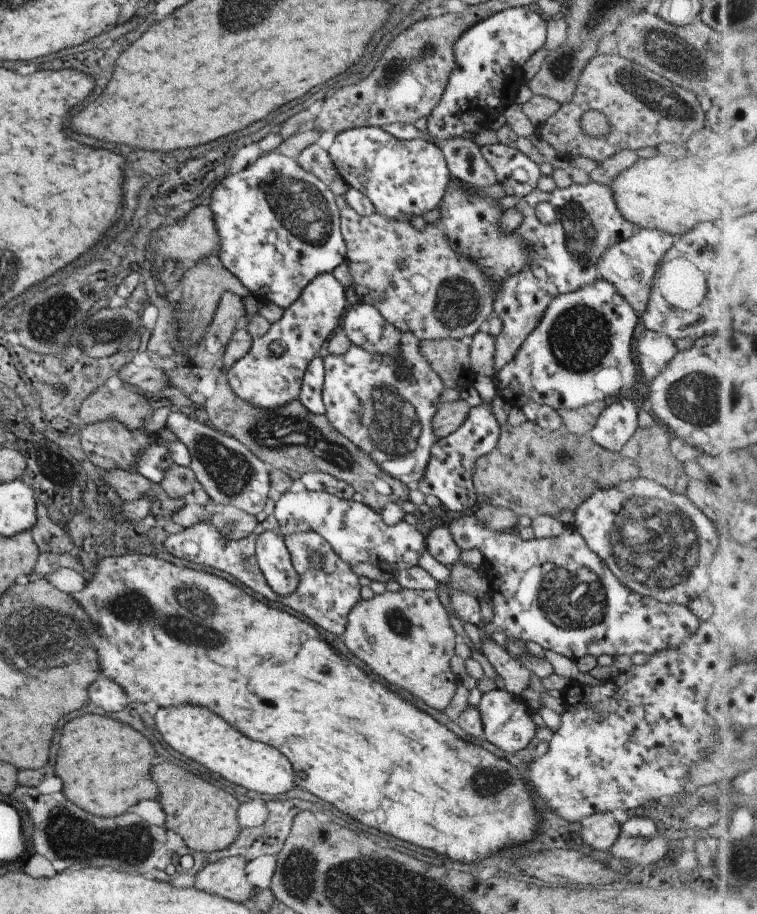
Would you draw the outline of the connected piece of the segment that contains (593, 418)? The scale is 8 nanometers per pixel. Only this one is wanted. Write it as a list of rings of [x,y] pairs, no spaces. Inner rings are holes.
[[[604,400],[593,402],[586,407],[564,409],[557,411],[564,424],[564,430],[570,430],[575,435],[589,435],[594,428],[599,414],[607,407]]]

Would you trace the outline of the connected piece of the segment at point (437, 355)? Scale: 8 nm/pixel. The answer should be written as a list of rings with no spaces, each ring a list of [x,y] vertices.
[[[460,339],[420,340],[422,356],[439,374],[445,388],[461,389],[469,386],[473,378],[469,345]]]

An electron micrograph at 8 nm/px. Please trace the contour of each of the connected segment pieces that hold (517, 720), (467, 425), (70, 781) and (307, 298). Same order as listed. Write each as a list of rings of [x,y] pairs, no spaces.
[[[493,689],[483,694],[479,705],[479,713],[483,722],[483,736],[506,752],[518,752],[537,734],[538,726],[531,719],[530,706],[520,696],[515,697],[506,689]]]
[[[480,403],[478,406],[472,407],[456,432],[436,440],[432,445],[427,469],[415,488],[425,495],[433,494],[442,505],[450,510],[462,513],[464,510],[468,510],[478,501],[473,485],[477,460],[496,448],[500,435],[501,426],[494,417],[491,404]]]
[[[86,714],[64,726],[60,746],[69,746],[69,750],[68,754],[64,750],[58,752],[56,774],[64,780],[66,798],[86,812],[99,817],[120,816],[136,802],[158,796],[158,786],[150,778],[156,750],[132,726],[108,716]]]
[[[332,273],[318,275],[301,292],[270,330],[253,340],[249,352],[227,372],[232,390],[257,409],[277,409],[299,398],[303,376],[309,362],[318,356],[322,344],[341,326],[346,314],[345,288]]]

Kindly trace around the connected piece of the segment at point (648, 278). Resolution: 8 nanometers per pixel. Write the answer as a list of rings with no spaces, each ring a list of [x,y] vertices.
[[[636,228],[631,237],[613,244],[602,253],[597,262],[597,271],[600,278],[612,283],[616,290],[642,314],[649,301],[649,294],[657,268],[676,239],[670,233],[658,229]]]

